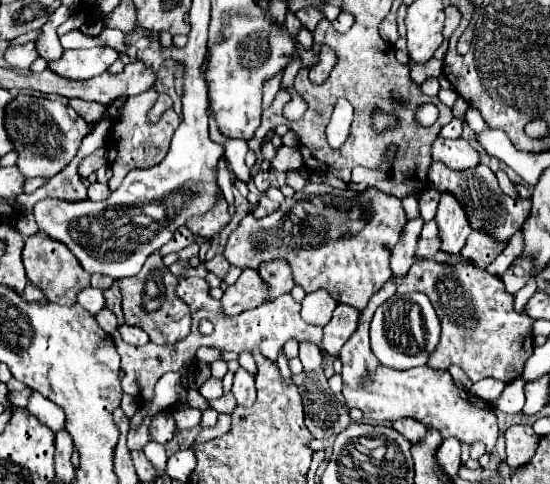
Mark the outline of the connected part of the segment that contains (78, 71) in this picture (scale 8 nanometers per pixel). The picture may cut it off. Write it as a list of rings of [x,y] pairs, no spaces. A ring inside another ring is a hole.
[[[90,48],[90,50],[66,50],[62,54],[62,58],[58,62],[54,62],[54,66],[48,64],[50,70],[62,74],[64,78],[74,78],[74,80],[88,80],[88,78],[94,78],[102,72],[106,72],[114,62],[118,60],[118,50],[114,48]]]

